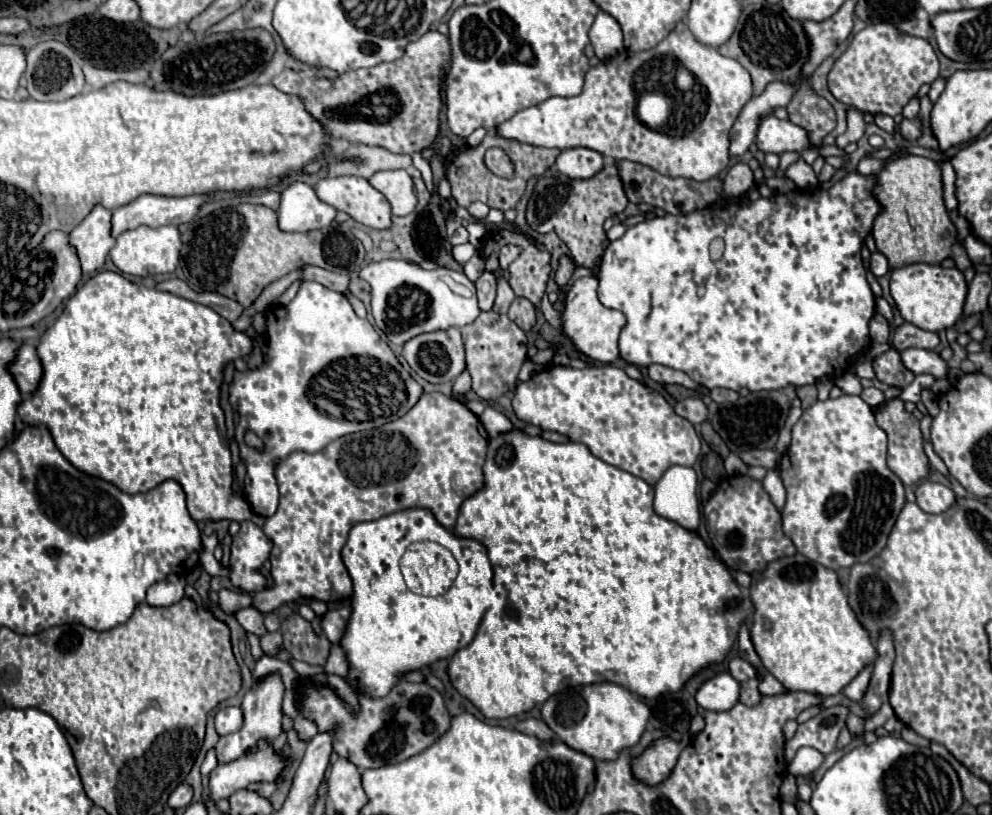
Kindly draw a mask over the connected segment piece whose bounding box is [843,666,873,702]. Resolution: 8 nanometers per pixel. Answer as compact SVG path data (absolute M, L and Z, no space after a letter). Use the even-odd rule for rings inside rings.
M865 666L847 686L845 686L845 694L851 698L851 700L855 700L855 702L861 702L861 698L863 698L863 694L865 694L865 690L867 690L867 686L869 686L869 680L871 680L871 672L873 672L873 668L871 666Z

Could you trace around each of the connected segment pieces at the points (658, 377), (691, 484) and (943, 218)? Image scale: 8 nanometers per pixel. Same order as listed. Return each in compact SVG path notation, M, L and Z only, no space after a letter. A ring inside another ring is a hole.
M659 364L649 366L649 378L659 382L659 384L681 384L681 386L691 388L691 390L699 388L699 384L693 382L685 372L679 372L679 370L667 368L667 366L659 366Z
M673 466L655 484L653 508L659 516L677 522L689 532L699 532L701 512L697 500L697 474L693 468Z
M923 156L895 158L889 160L875 178L877 182L871 194L879 200L881 212L873 222L873 238L877 250L887 258L889 268L901 268L917 262L941 264L949 256L961 272L971 266L963 244L957 242L957 230L949 222L949 214L943 204L943 182L937 162Z

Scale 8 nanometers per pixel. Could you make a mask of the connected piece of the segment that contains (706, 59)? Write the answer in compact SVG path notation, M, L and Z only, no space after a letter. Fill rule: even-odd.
M679 22L673 32L661 40L655 48L645 52L621 52L615 58L603 60L595 68L589 68L585 76L583 92L575 98L549 98L537 106L517 112L513 118L495 126L495 134L519 144L539 148L591 148L607 158L633 160L651 166L665 176L681 176L697 182L719 176L729 164L729 130L737 120L741 108L753 96L749 72L733 58L721 56L717 48L699 44L689 28ZM641 92L661 92L669 98L671 116L661 130L645 126L637 116L637 100Z

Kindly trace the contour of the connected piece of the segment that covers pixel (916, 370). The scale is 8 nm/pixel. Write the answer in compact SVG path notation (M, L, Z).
M907 348L901 352L901 362L913 374L933 374L937 378L947 378L947 364L931 350Z

